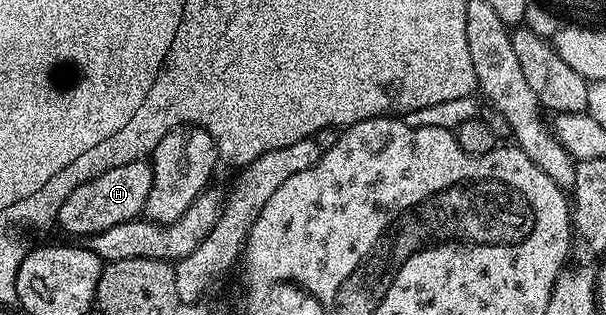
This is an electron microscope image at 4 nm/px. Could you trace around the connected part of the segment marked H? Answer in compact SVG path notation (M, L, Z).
M148 161L119 164L119 168L111 168L111 172L103 172L87 184L79 184L67 200L63 200L63 208L59 208L55 222L69 234L88 236L107 232L107 228L115 228L115 224L131 222L145 209L147 192L151 192L153 183L153 167Z

